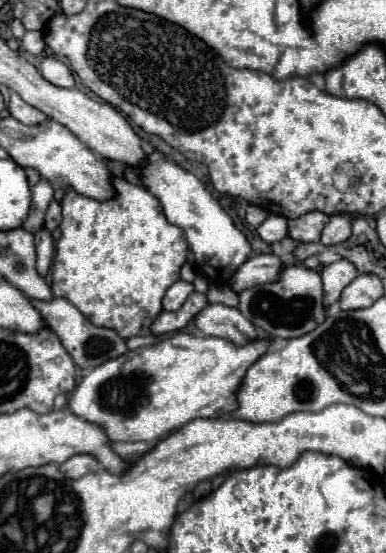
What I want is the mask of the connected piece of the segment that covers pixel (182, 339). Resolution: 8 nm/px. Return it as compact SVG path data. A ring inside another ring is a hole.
M179 332L153 346L147 346L147 350L129 350L127 354L93 368L73 390L69 398L69 410L87 422L103 426L111 442L145 440L154 444L195 418L229 416L235 410L235 398L231 398L231 390L239 386L243 370L247 370L247 366L251 366L251 362L255 362L255 358L259 358L267 346L269 342L265 338L249 342L247 346L235 346L223 338Z

